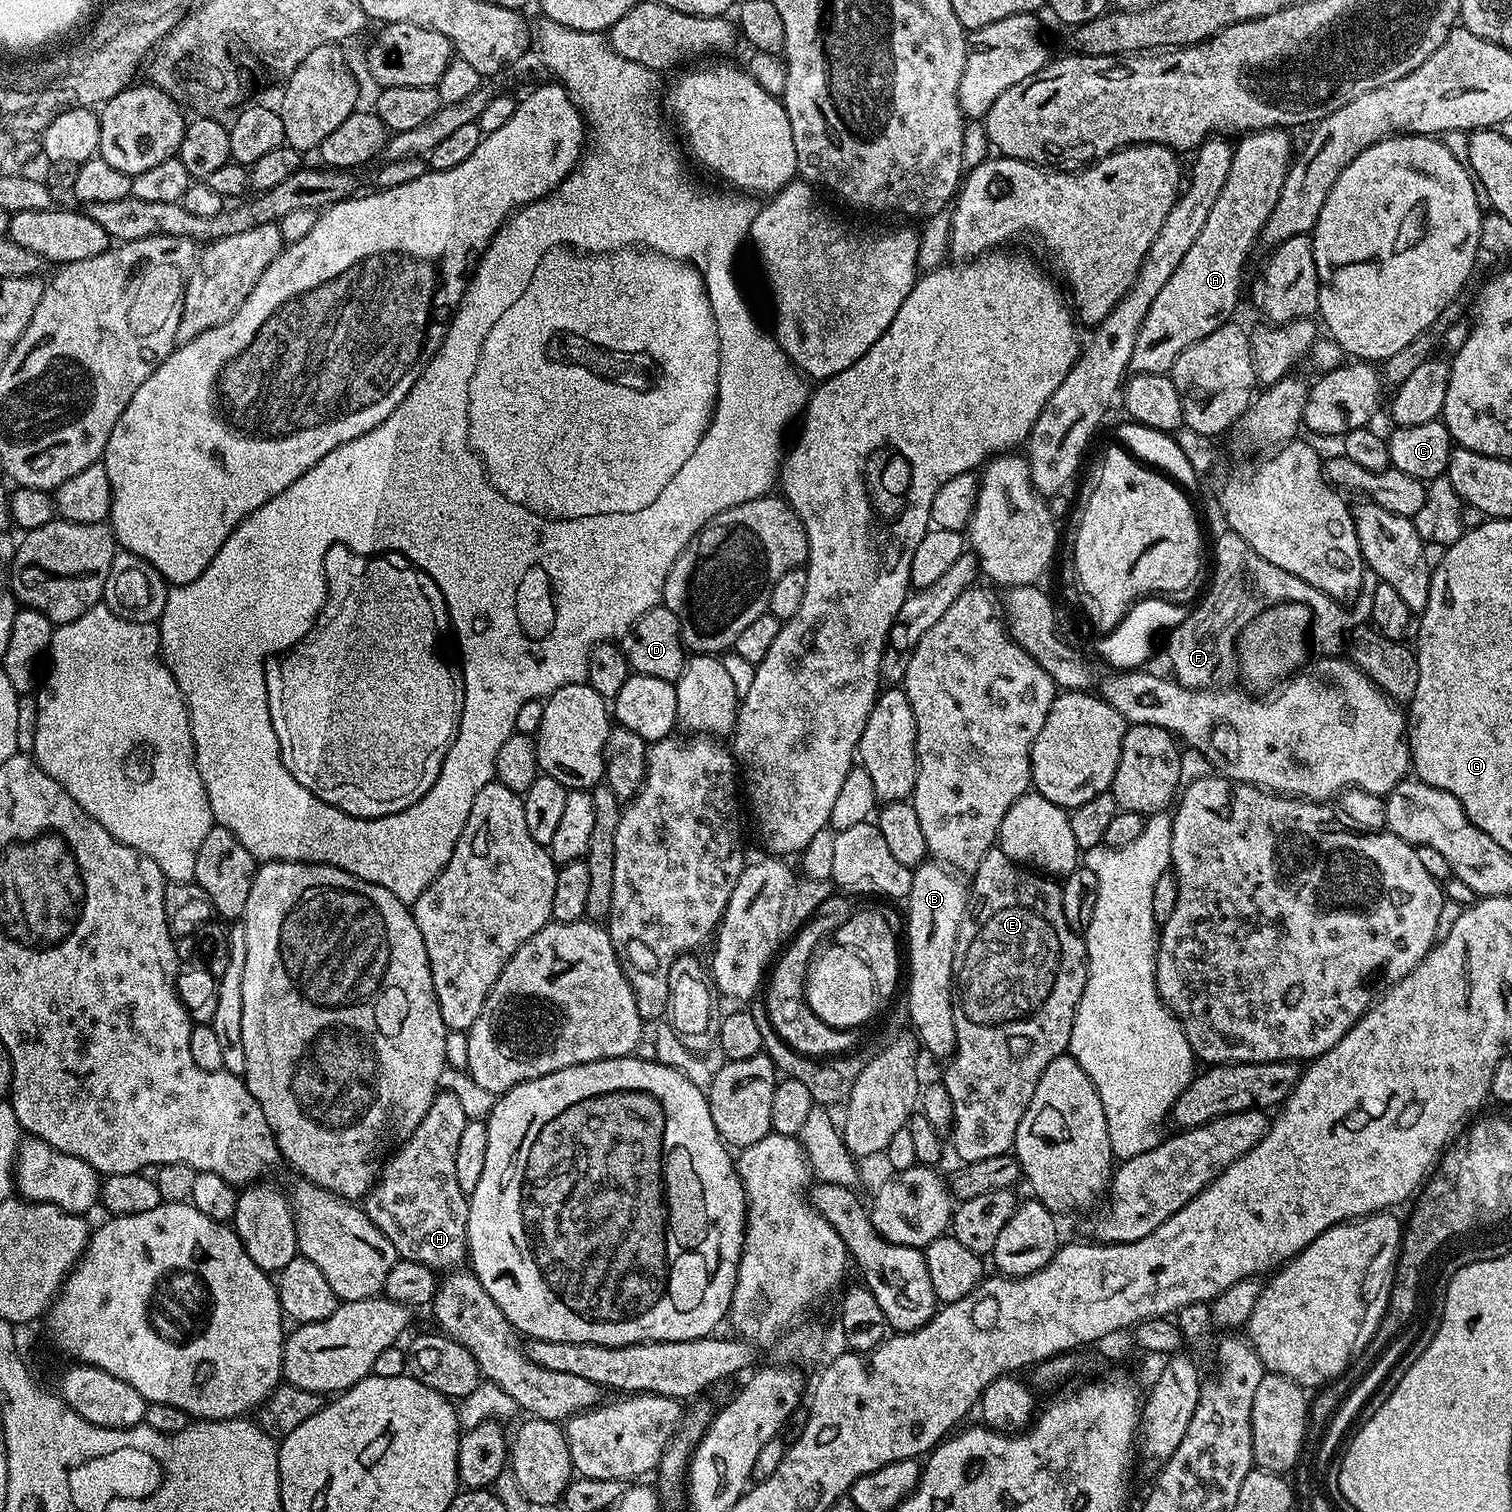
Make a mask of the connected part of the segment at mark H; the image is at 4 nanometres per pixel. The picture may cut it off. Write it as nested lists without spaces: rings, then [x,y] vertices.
[[[437,1091],[426,1118],[395,1149],[396,1157],[383,1165],[376,1183],[362,1200],[370,1222],[390,1238],[399,1259],[418,1262],[437,1274],[452,1272],[468,1260],[469,1197],[458,1186],[454,1167],[458,1141],[468,1122],[458,1098],[452,1092]]]

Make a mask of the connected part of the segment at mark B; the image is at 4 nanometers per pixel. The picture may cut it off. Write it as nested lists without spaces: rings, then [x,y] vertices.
[[[925,862],[912,869],[912,885],[906,897],[908,904],[908,948],[906,944],[906,993],[910,1002],[910,1028],[917,1041],[924,1044],[941,1062],[956,1051],[954,1030],[954,977],[952,963],[956,953],[956,939],[960,923],[970,903],[970,888],[953,869],[939,862]]]

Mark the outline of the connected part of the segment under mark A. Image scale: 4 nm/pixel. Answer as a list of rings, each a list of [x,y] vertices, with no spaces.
[[[1264,128],[1239,137],[1232,154],[1226,186],[1218,194],[1206,226],[1194,238],[1194,246],[1186,250],[1186,258],[1178,262],[1178,270],[1170,274],[1170,282],[1162,286],[1158,298],[1150,306],[1132,355],[1133,373],[1167,373],[1172,363],[1194,342],[1206,338],[1214,330],[1233,319],[1232,311],[1240,300],[1240,283],[1252,247],[1257,247],[1260,231],[1274,210],[1284,189],[1286,174],[1294,159],[1292,140],[1283,128]]]

